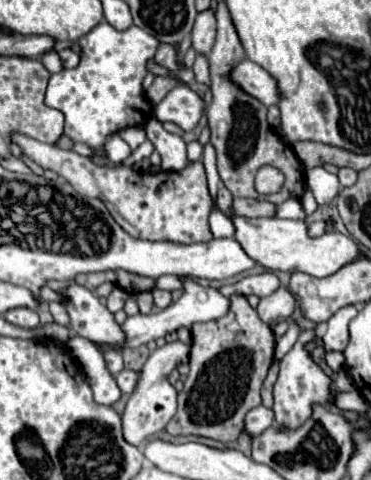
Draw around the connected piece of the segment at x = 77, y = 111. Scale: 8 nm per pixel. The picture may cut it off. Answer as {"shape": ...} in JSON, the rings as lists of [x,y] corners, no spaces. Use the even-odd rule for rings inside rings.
{"shape":[[[101,21],[93,31],[81,37],[81,63],[75,69],[63,69],[49,77],[49,85],[45,91],[45,105],[59,109],[65,115],[65,135],[73,141],[81,141],[91,147],[95,155],[105,157],[105,141],[121,129],[137,127],[149,121],[153,103],[147,99],[143,91],[143,79],[149,73],[147,63],[155,59],[157,47],[161,41],[153,39],[147,31],[137,25],[131,25],[125,31],[117,31],[107,21]]]}

